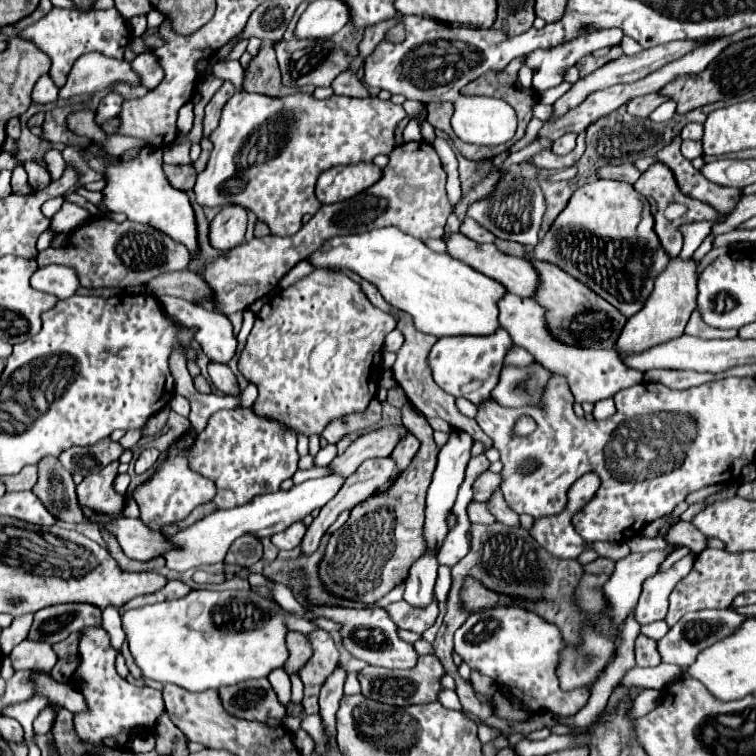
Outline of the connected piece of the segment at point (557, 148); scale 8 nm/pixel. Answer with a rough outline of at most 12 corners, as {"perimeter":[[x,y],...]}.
{"perimeter":[[575,132],[553,140],[553,152],[559,156],[575,148]]}

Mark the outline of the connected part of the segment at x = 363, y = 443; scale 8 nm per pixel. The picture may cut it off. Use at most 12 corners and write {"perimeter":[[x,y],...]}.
{"perimeter":[[405,426],[373,428],[331,464],[351,476],[365,460],[389,456]]}

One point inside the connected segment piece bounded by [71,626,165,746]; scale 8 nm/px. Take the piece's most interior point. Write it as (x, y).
(114, 706)

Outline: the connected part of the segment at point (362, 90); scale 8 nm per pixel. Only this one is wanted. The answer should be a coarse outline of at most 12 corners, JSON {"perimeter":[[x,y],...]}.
{"perimeter":[[341,72],[333,80],[335,94],[367,98],[369,92],[357,74]]}

